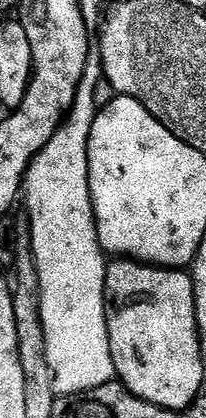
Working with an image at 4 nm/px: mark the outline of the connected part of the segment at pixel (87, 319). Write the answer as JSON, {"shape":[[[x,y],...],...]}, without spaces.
{"shape":[[[92,57],[86,65],[86,73],[80,82],[74,105],[68,110],[68,118],[61,123],[54,137],[50,137],[48,144],[33,157],[24,177],[22,203],[28,206],[26,218],[28,228],[32,231],[32,256],[36,262],[36,280],[40,286],[40,328],[44,331],[46,361],[52,370],[52,384],[57,396],[77,395],[113,382],[116,373],[104,308],[104,282],[108,272],[106,253],[98,241],[88,176],[88,142],[98,110],[96,86],[99,83],[102,83],[100,60]]]}

